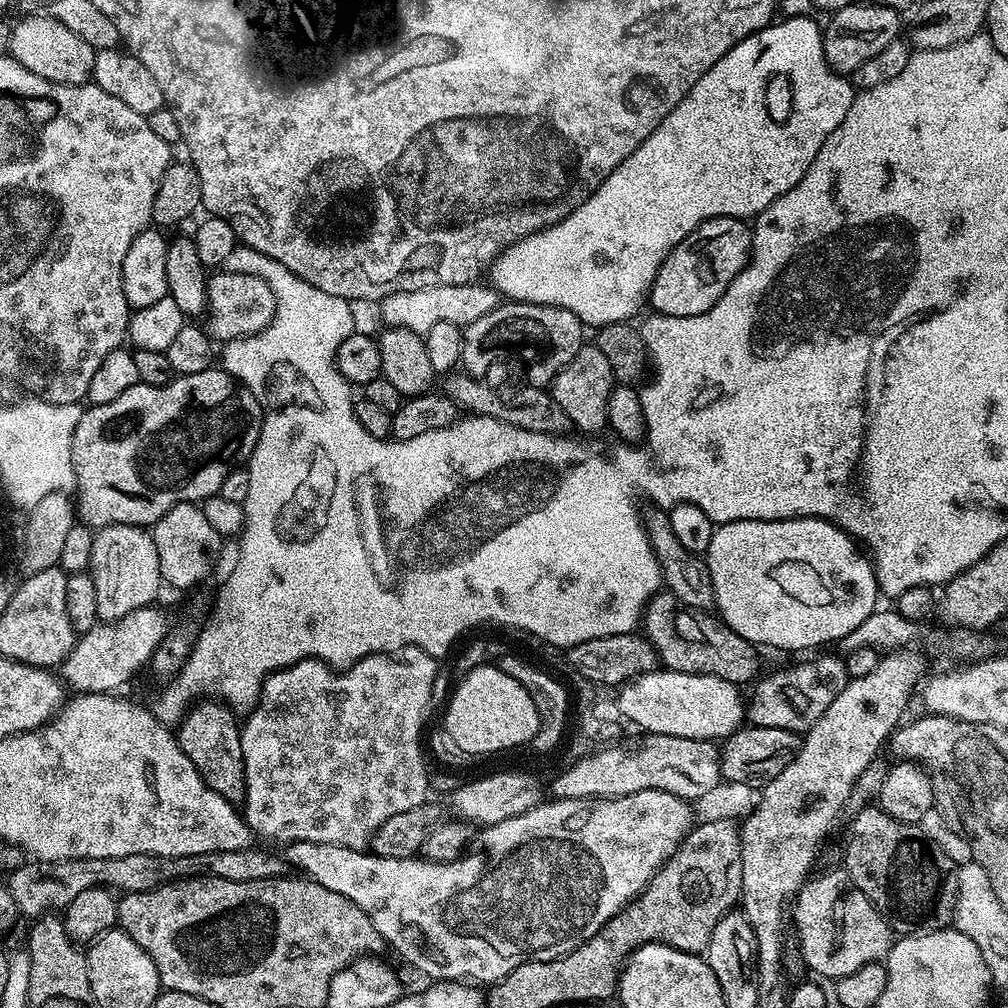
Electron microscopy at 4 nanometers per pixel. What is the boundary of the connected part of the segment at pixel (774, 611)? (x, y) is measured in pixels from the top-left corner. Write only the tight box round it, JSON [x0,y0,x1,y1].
[706,516,878,652]

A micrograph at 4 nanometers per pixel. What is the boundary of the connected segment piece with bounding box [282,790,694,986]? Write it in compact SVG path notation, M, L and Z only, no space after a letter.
M642 790L638 794L617 796L614 800L593 798L591 800L558 800L549 799L536 807L518 814L514 818L506 818L506 822L489 824L481 827L473 835L472 843L457 860L445 864L429 864L423 858L392 858L365 854L358 848L347 848L330 842L298 842L297 840L285 843L282 855L297 873L303 874L307 879L318 882L318 886L326 886L326 890L334 890L334 894L342 894L342 898L350 898L354 906L358 906L374 922L374 930L384 939L389 949L393 948L412 968L417 968L432 982L454 980L457 982L471 982L476 986L491 986L506 974L510 974L518 966L533 960L534 962L550 962L559 956L570 954L582 942L594 938L598 930L614 914L618 914L631 900L635 900L647 888L652 877L676 852L676 847L688 837L694 827L692 820L693 805L680 796L675 796L662 790Z

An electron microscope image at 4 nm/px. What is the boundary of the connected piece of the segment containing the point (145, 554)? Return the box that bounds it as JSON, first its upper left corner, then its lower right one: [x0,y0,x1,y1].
[90,524,162,622]

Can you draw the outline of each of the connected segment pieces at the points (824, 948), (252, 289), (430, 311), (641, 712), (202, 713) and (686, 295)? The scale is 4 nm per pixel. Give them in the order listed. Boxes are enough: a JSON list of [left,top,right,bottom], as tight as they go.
[[794,870,894,978],[206,270,276,342],[378,282,502,334],[616,670,746,742],[174,698,244,805],[650,216,752,316]]

